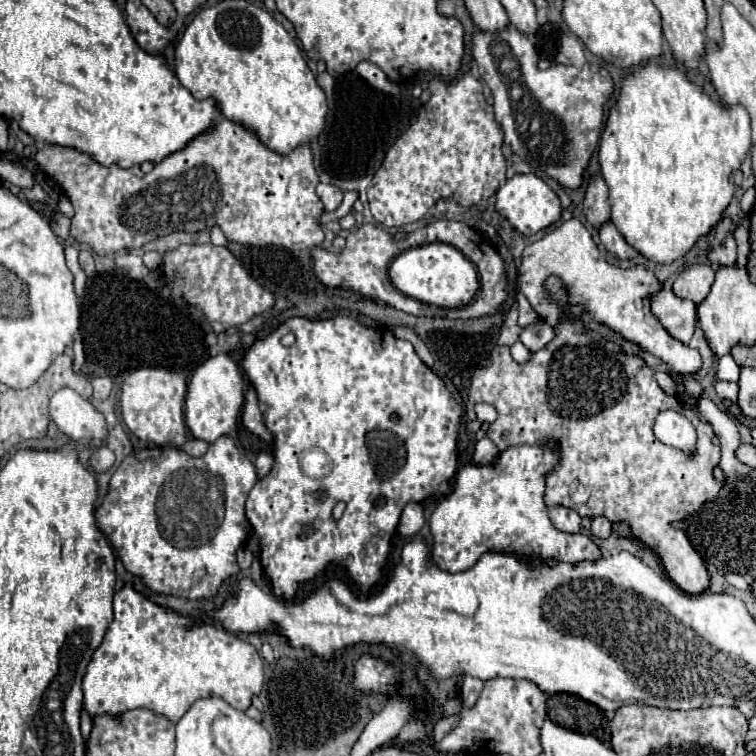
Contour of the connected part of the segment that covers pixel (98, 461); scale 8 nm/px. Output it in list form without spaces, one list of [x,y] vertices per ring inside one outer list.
[[[99,447],[89,459],[91,471],[95,471],[95,473],[103,473],[103,471],[111,469],[113,463],[115,463],[115,455],[113,455],[113,451],[109,447]]]

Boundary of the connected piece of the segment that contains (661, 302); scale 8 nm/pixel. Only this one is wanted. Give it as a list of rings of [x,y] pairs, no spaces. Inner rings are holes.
[[[661,289],[661,293],[653,297],[651,309],[671,337],[685,345],[691,341],[697,323],[697,305],[693,301],[685,301],[673,291]]]

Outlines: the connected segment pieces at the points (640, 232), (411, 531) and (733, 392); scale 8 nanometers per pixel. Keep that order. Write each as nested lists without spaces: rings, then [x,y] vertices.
[[[649,61],[647,65],[639,67],[633,75],[625,77],[617,105],[611,109],[609,119],[605,123],[605,131],[601,135],[601,145],[599,145],[599,163],[601,163],[601,175],[609,187],[609,203],[611,203],[611,221],[615,223],[615,227],[619,229],[619,233],[625,237],[625,241],[637,249],[645,259],[653,261],[653,263],[661,263],[661,265],[669,265],[677,259],[681,259],[685,253],[689,253],[697,239],[701,239],[703,235],[707,235],[719,221],[721,215],[725,213],[725,209],[729,207],[733,193],[735,193],[735,185],[733,185],[733,171],[737,171],[745,159],[745,155],[751,149],[751,125],[749,125],[749,115],[741,105],[733,105],[733,107],[725,107],[721,103],[713,103],[709,99],[709,95],[705,95],[701,91],[701,87],[693,85],[687,75],[677,69],[677,67],[659,67],[653,61]]]
[[[407,503],[403,513],[401,513],[401,521],[399,521],[397,533],[403,535],[403,537],[413,537],[413,535],[419,533],[423,523],[425,523],[425,517],[423,517],[421,503]]]
[[[719,381],[719,383],[717,383],[717,395],[719,395],[719,397],[737,401],[737,393],[739,393],[737,383],[733,383],[733,381]]]

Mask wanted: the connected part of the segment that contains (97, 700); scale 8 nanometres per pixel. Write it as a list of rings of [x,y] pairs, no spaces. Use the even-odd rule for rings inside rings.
[[[125,585],[113,595],[115,619],[83,675],[83,709],[91,717],[121,717],[131,709],[149,709],[177,723],[189,705],[201,697],[221,697],[245,711],[251,697],[263,689],[263,659],[257,649],[215,623],[191,625],[177,619],[177,611],[153,603]]]

